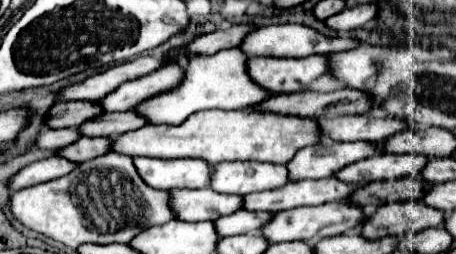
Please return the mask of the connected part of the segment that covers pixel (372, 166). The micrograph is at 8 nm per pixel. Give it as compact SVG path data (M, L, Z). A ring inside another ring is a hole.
M408 153L408 155L374 155L352 165L342 167L334 173L336 179L348 185L364 185L372 181L390 181L404 175L418 177L428 157Z

